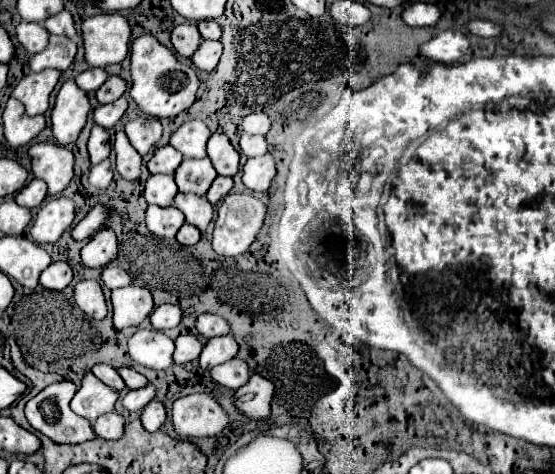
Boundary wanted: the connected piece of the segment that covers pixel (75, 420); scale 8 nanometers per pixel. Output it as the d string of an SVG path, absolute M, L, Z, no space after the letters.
M61 380L61 382L55 382L51 386L47 386L43 392L39 392L35 398L31 398L25 406L25 416L29 420L29 424L45 434L49 440L57 442L57 444L81 444L81 442L87 442L87 440L93 440L95 438L95 432L91 428L91 422L77 416L71 408L69 408L69 402L71 398L75 396L77 392L77 386L69 380Z

